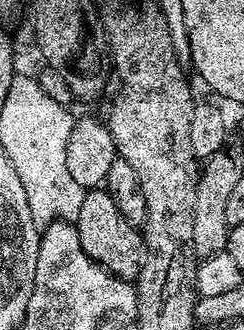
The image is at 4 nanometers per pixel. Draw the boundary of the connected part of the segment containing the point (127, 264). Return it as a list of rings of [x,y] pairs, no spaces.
[[[107,189],[85,190],[82,209],[78,209],[74,226],[86,257],[105,267],[111,275],[134,281],[138,273],[142,273],[144,237],[141,228],[135,227],[133,223],[126,221],[126,217],[122,217],[118,205],[114,205],[114,197],[110,197]]]

